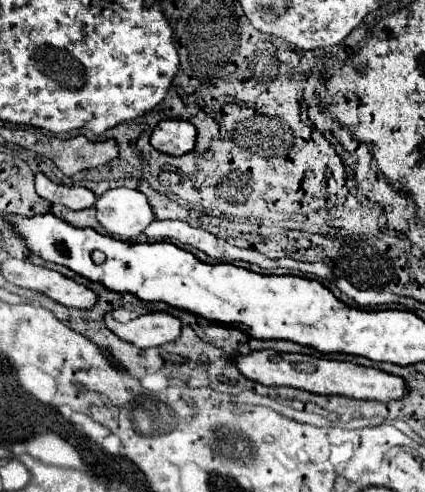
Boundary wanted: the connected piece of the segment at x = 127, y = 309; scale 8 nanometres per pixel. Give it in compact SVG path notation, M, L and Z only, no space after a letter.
M121 306L103 316L105 326L121 340L137 348L161 346L181 334L181 322L165 312L149 312L141 306Z

